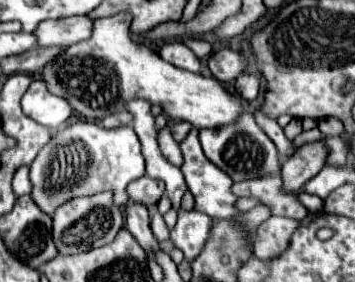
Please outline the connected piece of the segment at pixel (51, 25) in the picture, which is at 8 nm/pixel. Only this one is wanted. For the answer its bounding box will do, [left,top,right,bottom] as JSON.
[34,16,94,46]

